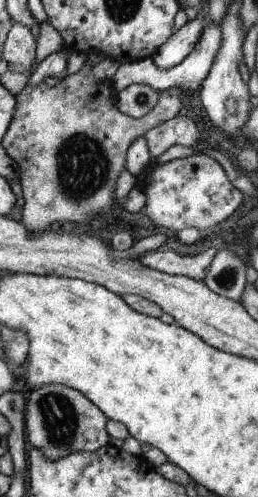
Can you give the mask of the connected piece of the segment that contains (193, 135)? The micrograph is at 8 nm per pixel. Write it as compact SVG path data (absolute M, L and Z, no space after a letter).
M181 112L179 117L175 116L169 121L163 123L163 125L153 127L146 131L144 136L146 137L148 150L152 160L159 157L159 155L163 155L163 153L165 153L165 151L167 151L167 149L169 149L172 145L181 144L190 146L193 145L195 141L199 141L199 139L202 138L199 131L197 131L197 127L195 122L193 122L193 119L186 117L183 112Z

